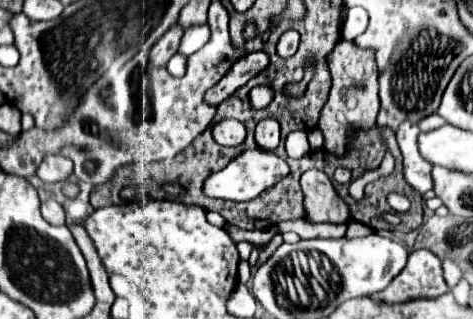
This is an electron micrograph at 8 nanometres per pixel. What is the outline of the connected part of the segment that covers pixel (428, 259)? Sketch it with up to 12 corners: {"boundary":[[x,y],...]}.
{"boundary":[[419,249],[381,293],[391,301],[439,297],[449,289],[439,259]]}

